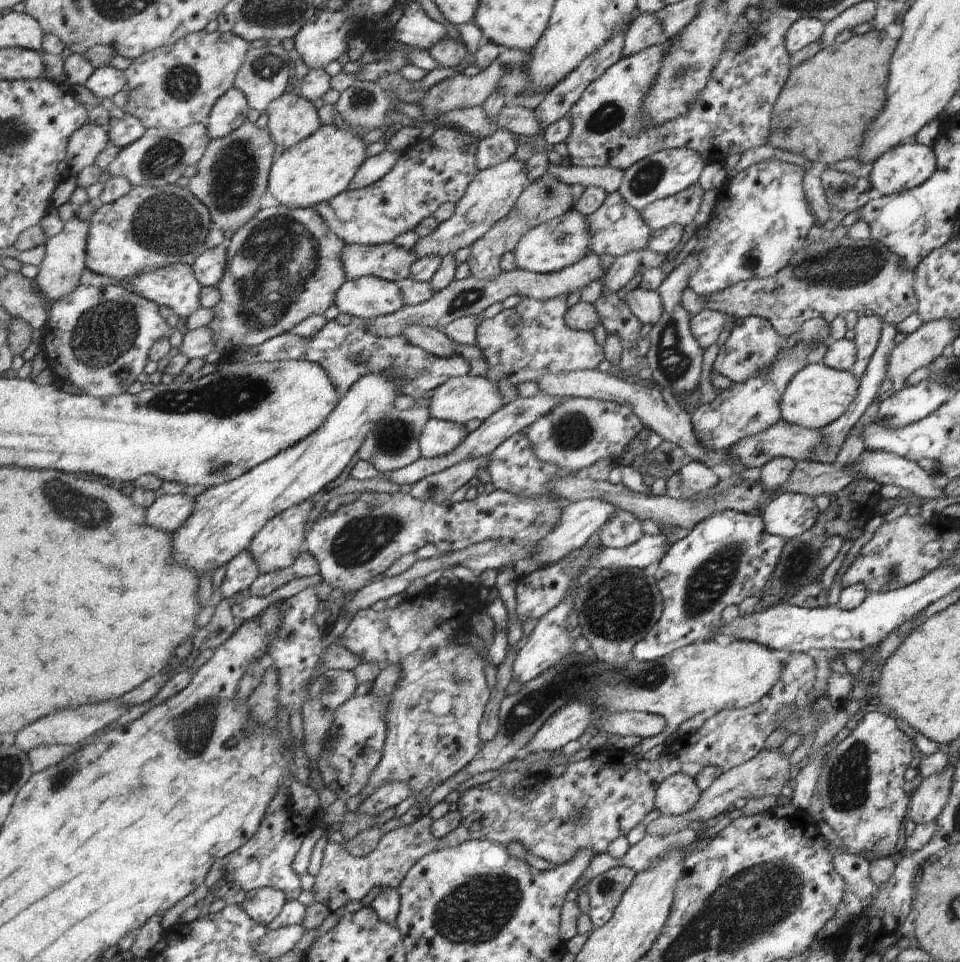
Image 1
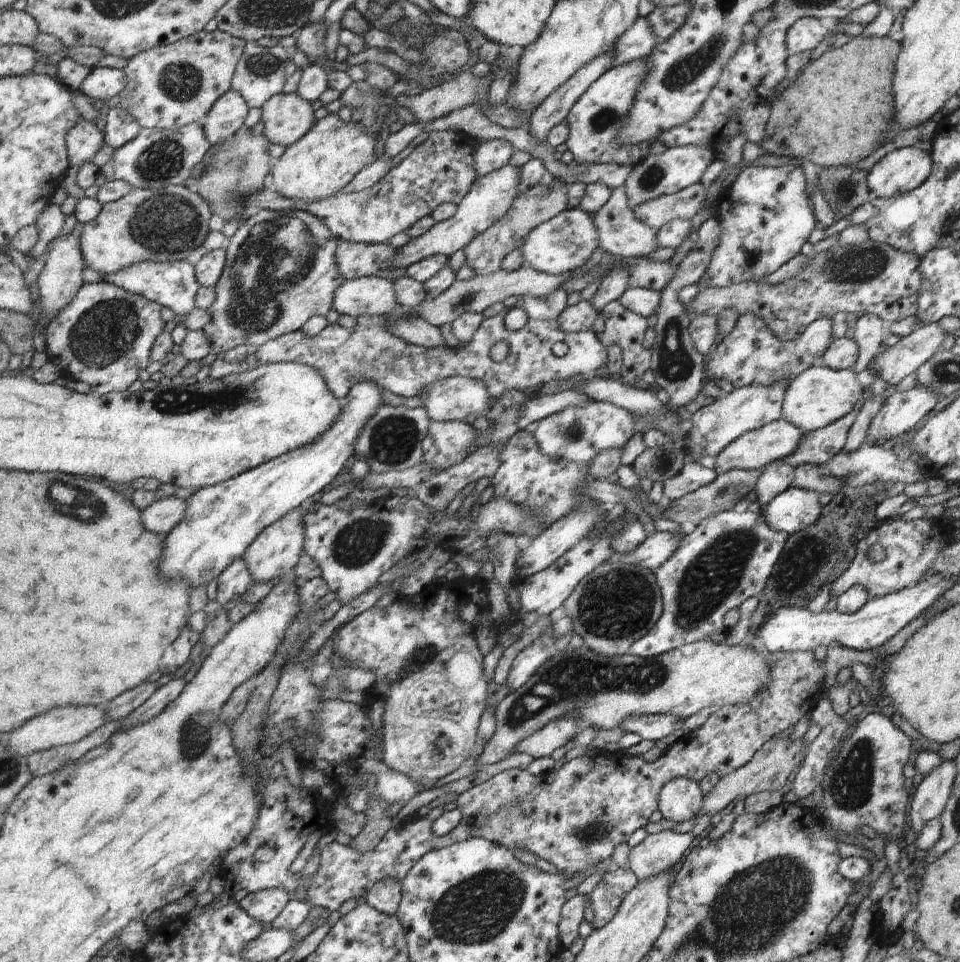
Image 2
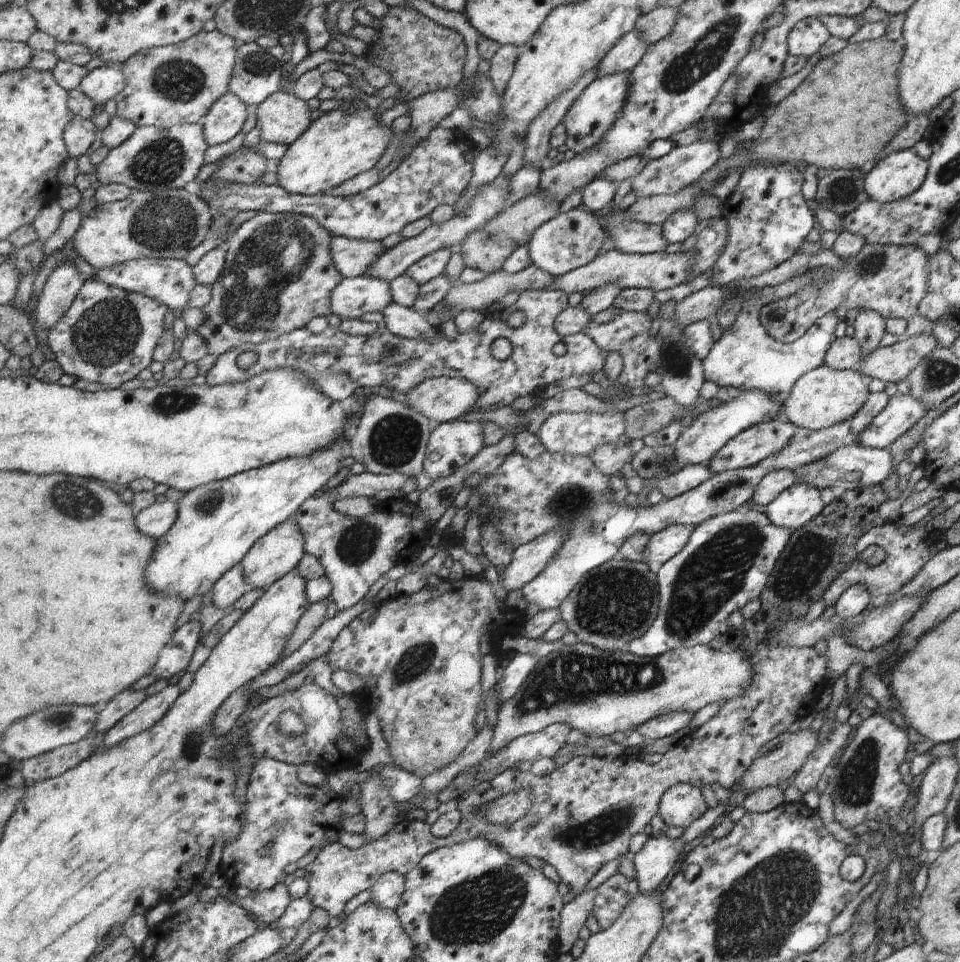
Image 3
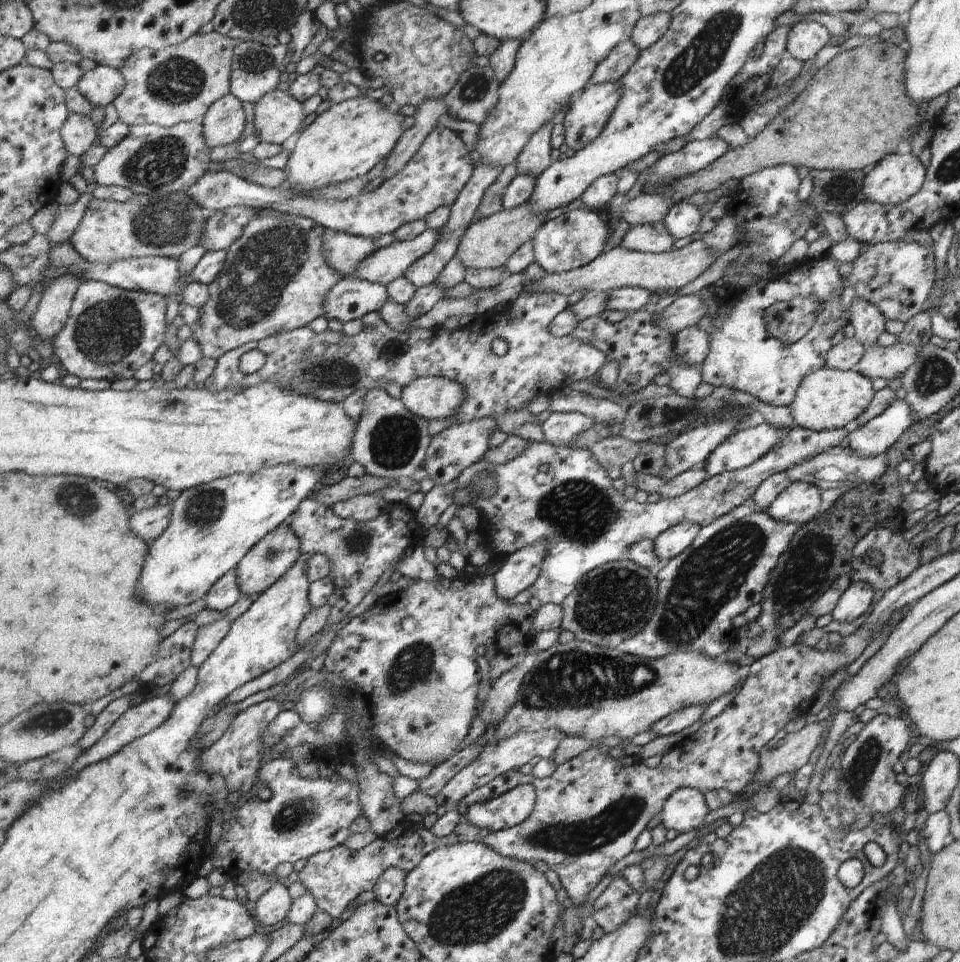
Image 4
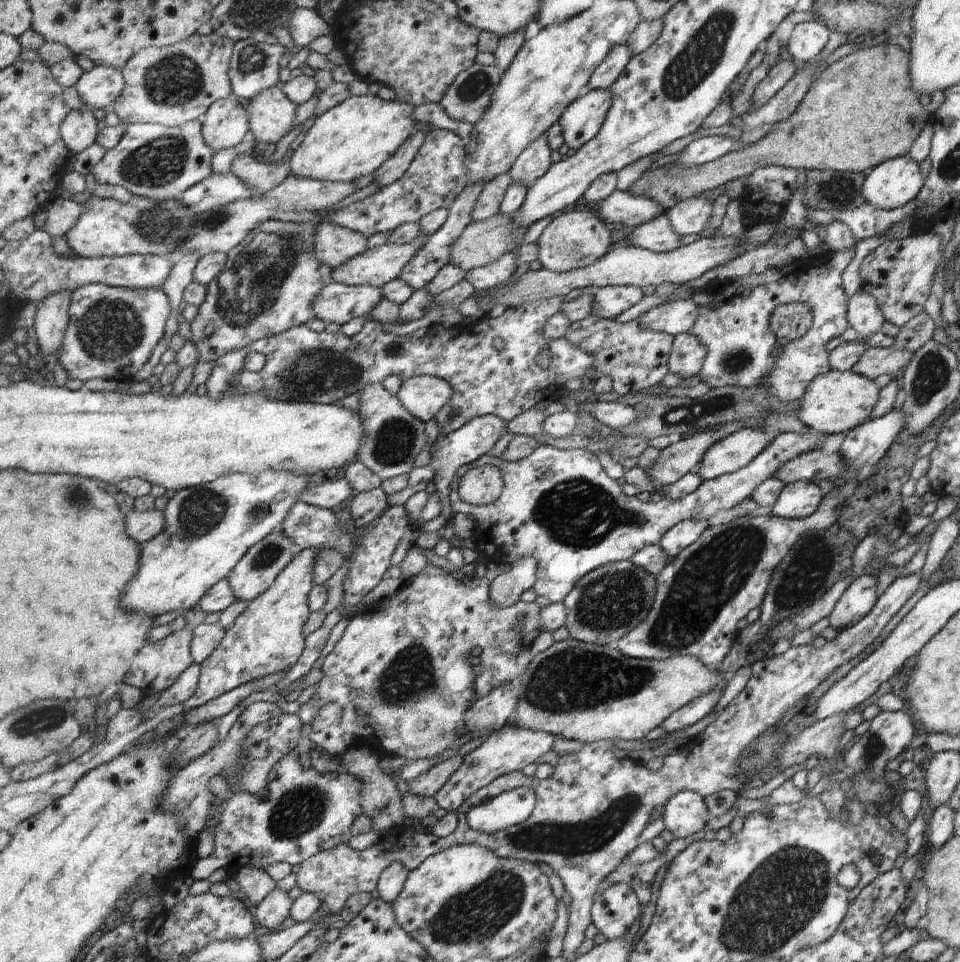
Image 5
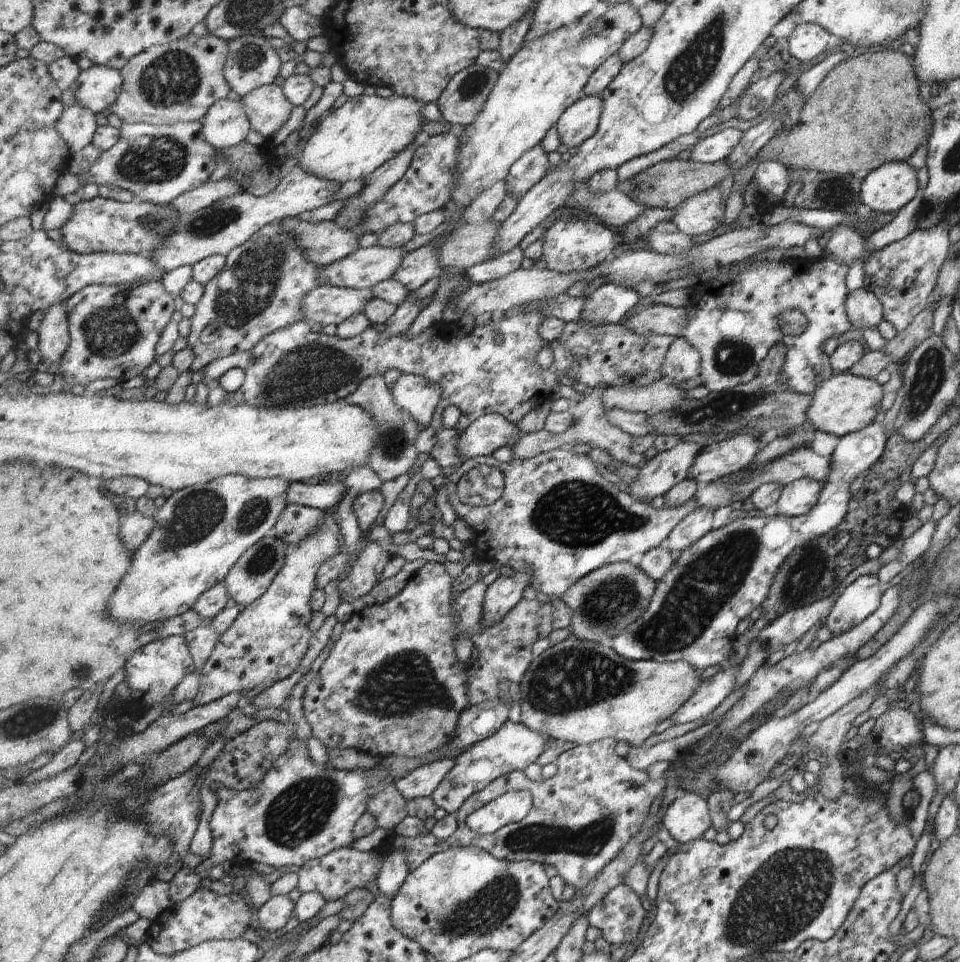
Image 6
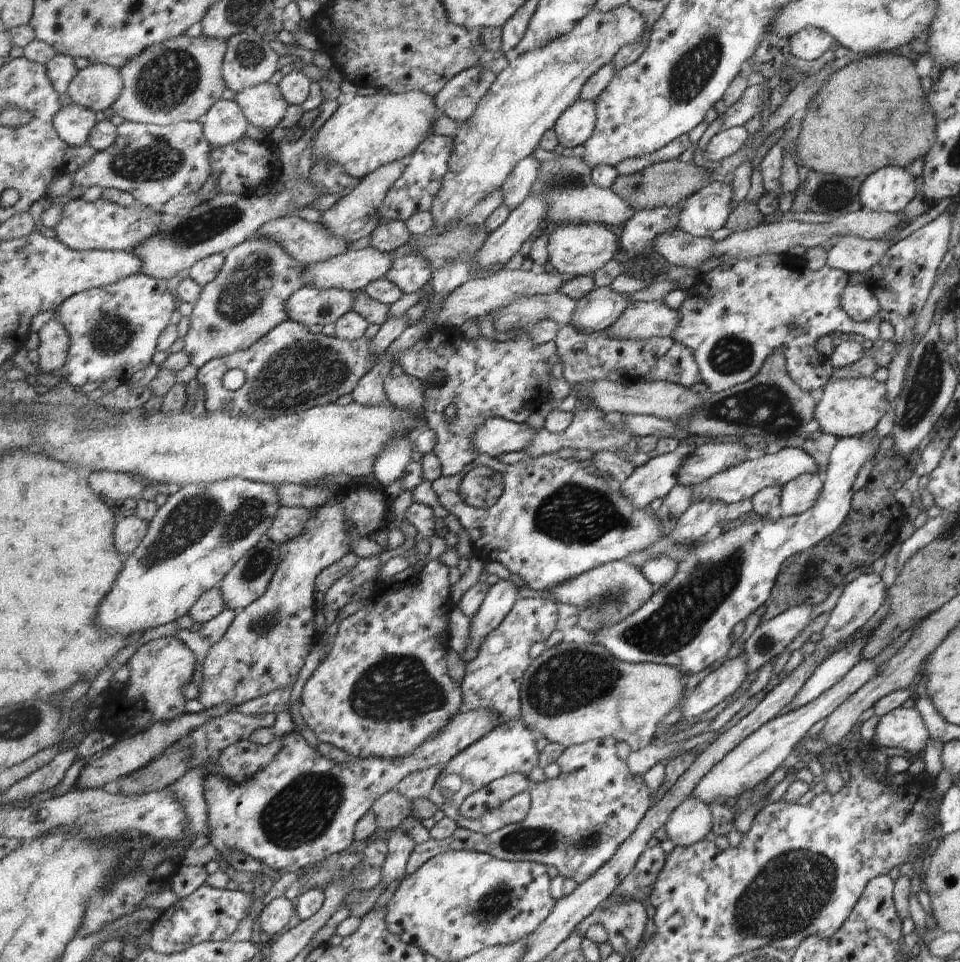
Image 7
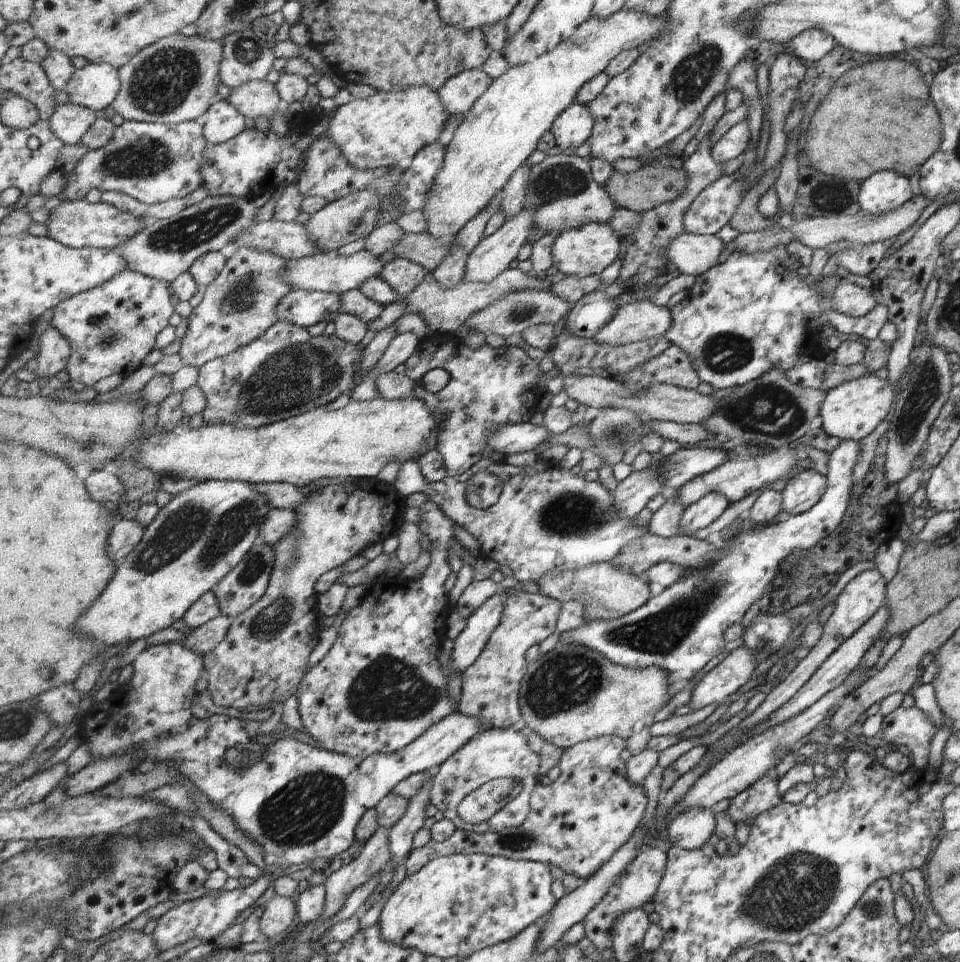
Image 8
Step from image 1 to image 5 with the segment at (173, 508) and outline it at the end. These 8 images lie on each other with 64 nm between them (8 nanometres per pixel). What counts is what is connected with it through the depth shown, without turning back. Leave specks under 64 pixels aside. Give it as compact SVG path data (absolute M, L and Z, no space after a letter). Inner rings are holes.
M133 508L127 515L127 534L143 545L165 530L164 510L138 512Z

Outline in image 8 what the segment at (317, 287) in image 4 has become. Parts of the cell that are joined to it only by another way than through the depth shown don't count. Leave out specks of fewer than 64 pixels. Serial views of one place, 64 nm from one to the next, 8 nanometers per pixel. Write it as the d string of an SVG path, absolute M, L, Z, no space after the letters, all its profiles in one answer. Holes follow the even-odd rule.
M251 246L237 248L234 254L227 259L226 270L205 290L201 303L194 308L190 319L187 336L182 341L179 353L185 365L201 369L207 362L229 356L259 340L279 323L278 306L282 300L295 290L286 280L287 270L290 269L289 260L271 250L257 250Z

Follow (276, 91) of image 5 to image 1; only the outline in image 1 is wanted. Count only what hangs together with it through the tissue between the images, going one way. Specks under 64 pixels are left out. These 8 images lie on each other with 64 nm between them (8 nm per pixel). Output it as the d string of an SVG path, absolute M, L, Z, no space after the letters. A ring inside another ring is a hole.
M283 94L266 111L267 130L275 145L287 149L306 141L322 126L317 108L302 96Z

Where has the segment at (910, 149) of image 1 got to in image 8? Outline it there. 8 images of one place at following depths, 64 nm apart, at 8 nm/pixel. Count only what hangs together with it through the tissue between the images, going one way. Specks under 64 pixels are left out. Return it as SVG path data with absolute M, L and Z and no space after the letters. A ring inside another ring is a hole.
M879 170L860 182L857 203L867 214L882 214L903 206L912 196L907 177Z

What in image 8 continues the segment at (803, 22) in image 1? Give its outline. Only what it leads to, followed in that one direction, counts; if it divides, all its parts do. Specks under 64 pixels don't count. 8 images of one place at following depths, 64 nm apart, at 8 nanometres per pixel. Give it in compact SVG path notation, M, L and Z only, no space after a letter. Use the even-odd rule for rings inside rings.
M813 28L797 34L789 43L791 54L805 61L819 61L835 46L829 34Z

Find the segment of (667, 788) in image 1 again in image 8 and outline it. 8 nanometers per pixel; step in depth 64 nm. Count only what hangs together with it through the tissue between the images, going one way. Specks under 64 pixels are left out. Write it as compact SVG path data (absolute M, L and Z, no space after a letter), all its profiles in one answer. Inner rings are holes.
M691 806L671 820L666 830L666 838L672 846L688 850L699 848L713 832L713 814L708 809Z

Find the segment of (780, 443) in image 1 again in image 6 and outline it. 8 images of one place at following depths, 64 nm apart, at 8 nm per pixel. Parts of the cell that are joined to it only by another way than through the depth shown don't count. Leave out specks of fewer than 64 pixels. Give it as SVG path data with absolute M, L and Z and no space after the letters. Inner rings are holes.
M742 431L721 442L707 442L691 466L691 480L702 485L728 477L749 467L759 440Z

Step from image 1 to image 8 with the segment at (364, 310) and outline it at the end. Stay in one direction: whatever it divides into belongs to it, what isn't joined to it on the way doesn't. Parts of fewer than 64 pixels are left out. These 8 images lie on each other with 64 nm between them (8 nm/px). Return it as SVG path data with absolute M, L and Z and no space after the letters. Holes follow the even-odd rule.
M309 290L291 291L278 306L279 321L291 322L307 329L317 322L336 322L342 315L341 294Z

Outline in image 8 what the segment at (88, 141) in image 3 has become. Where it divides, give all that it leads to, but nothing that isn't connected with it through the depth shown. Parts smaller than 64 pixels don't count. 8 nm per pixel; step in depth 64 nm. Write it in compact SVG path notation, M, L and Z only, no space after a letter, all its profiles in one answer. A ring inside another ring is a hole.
M59 103L51 118L51 131L65 145L82 145L82 139L97 121L91 108L74 103Z

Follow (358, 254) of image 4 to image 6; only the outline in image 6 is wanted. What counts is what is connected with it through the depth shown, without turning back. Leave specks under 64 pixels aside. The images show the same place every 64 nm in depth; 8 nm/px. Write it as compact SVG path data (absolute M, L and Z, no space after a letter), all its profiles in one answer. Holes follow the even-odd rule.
M290 217L283 219L281 226L297 236L297 242L303 246L307 258L321 267L343 260L361 248L361 238L333 220L312 224Z

